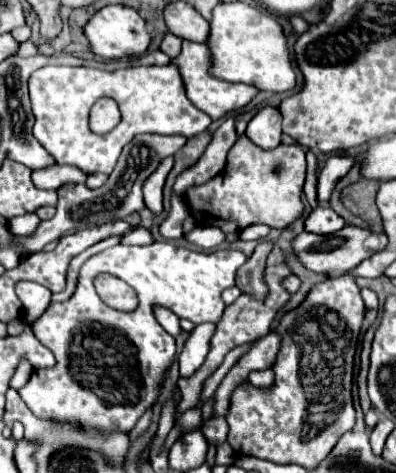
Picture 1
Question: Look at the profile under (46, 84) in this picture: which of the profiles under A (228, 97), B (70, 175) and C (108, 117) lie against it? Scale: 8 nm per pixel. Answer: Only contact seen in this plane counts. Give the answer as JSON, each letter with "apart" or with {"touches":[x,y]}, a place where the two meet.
{"A":{"touches":[185,92]},"B":{"touches":[73,166]},"C":{"touches":[114,124]}}

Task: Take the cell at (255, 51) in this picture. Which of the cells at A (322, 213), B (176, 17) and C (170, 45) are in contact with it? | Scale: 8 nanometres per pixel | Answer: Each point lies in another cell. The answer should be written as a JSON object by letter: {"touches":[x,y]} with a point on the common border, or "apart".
{"A":"apart","B":{"touches":[208,32]},"C":"apart"}

